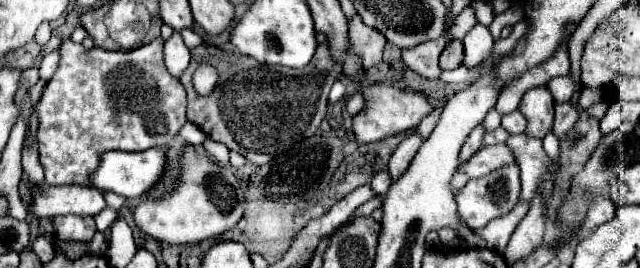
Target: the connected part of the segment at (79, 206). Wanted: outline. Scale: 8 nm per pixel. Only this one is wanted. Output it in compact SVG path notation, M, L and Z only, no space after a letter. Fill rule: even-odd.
M48 186L32 188L34 204L28 208L38 218L54 218L60 214L96 216L106 208L106 200L98 188L82 186Z

